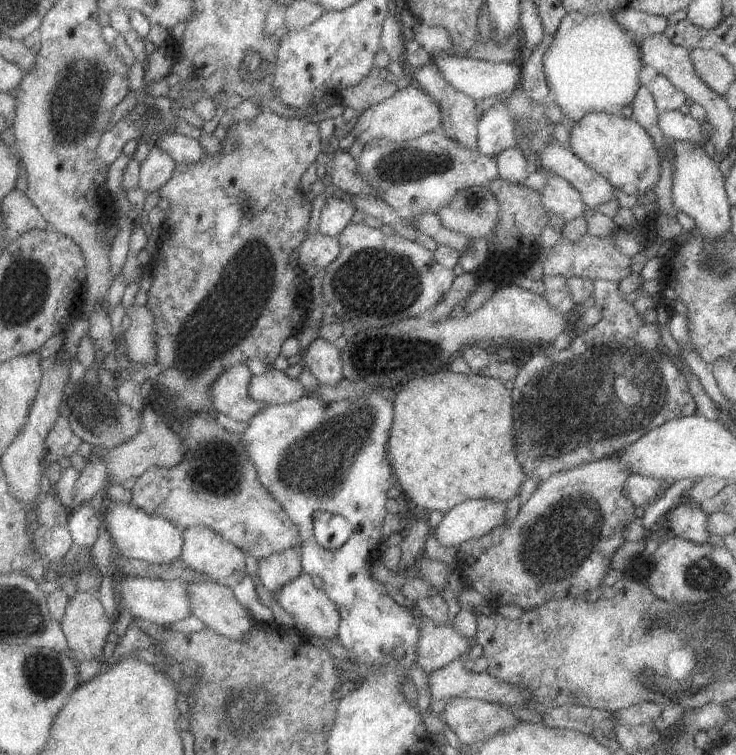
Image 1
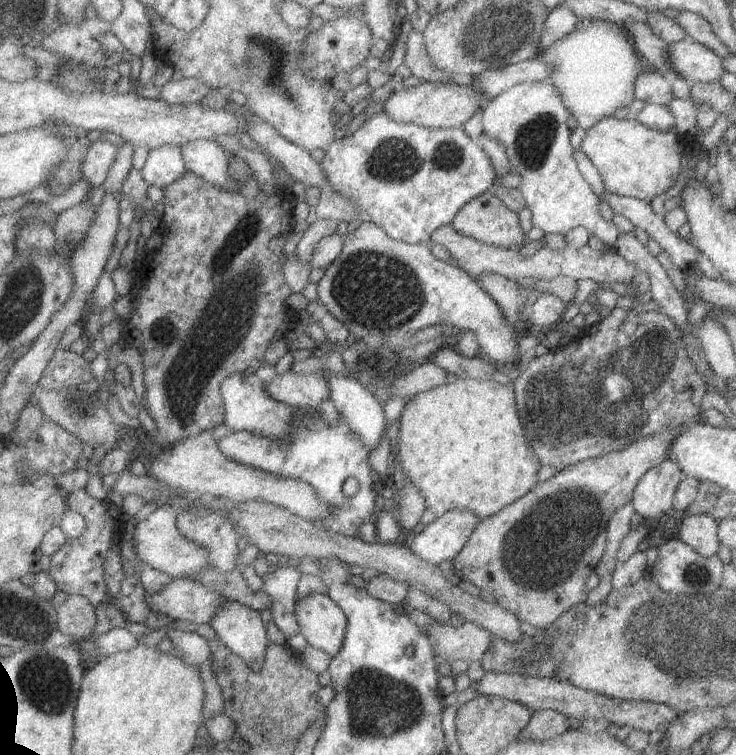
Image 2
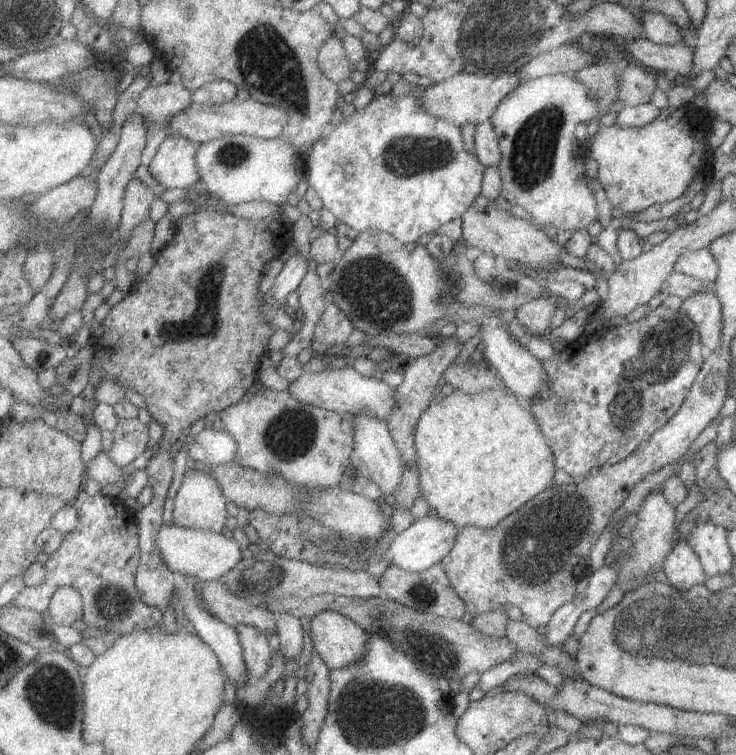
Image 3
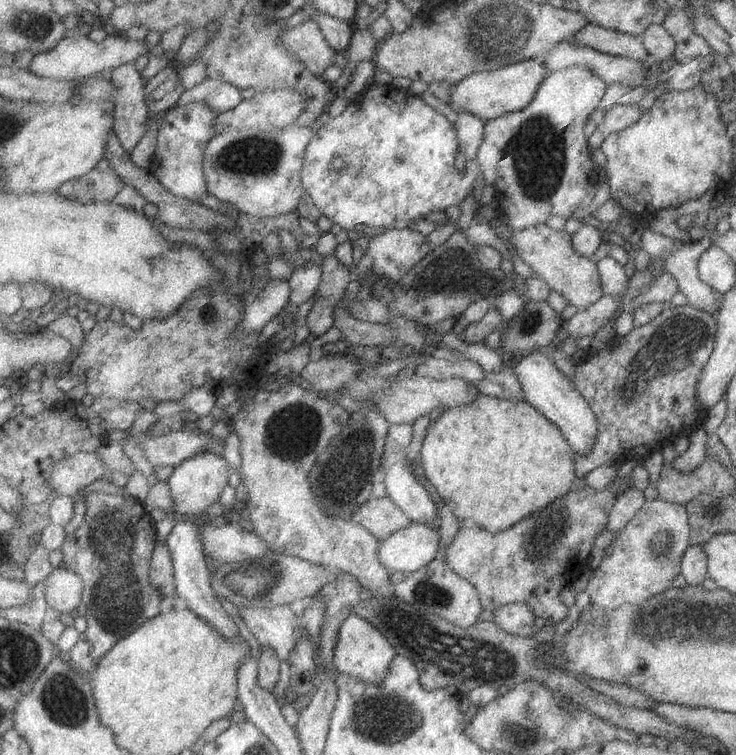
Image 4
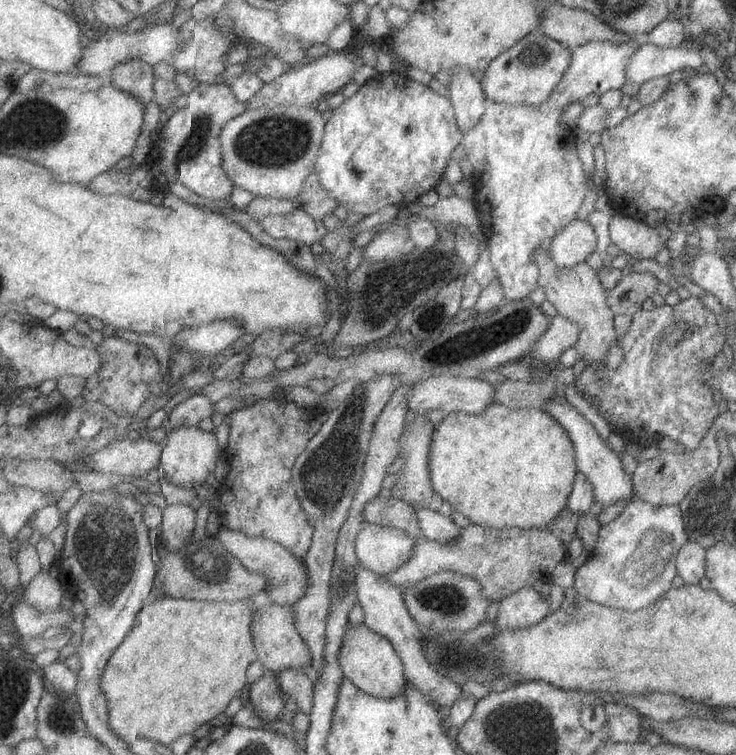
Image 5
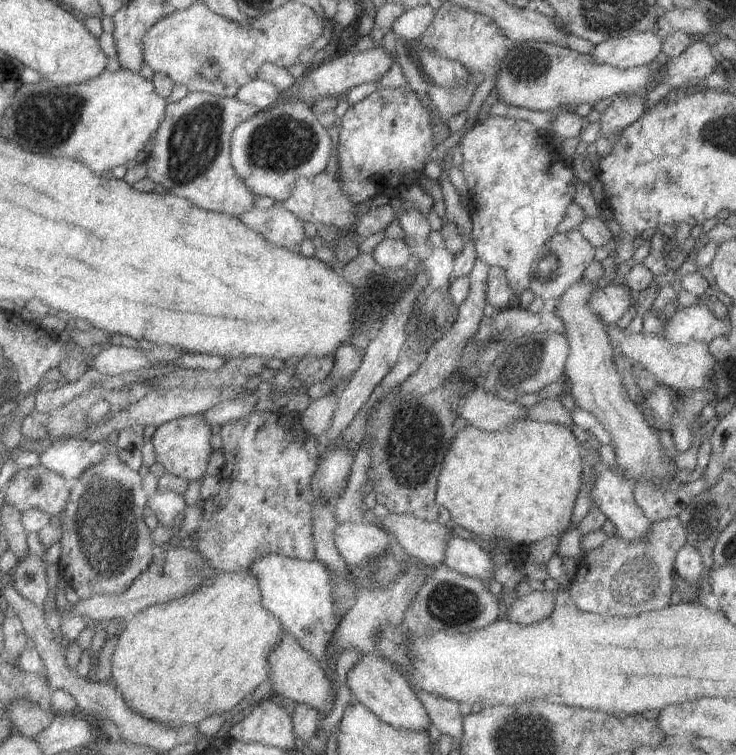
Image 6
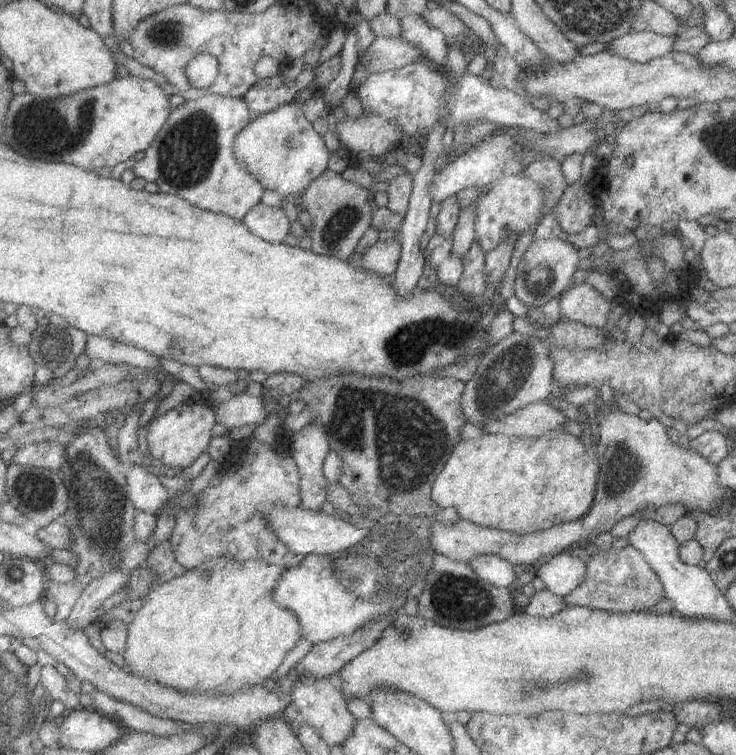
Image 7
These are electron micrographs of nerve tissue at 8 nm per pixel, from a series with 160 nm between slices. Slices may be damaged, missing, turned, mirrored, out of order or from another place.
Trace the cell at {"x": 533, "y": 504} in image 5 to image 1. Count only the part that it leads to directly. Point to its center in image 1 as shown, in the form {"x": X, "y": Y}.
{"x": 451, "y": 438}

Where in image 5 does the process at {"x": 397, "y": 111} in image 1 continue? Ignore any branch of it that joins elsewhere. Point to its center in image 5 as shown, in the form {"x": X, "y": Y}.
{"x": 525, "y": 74}

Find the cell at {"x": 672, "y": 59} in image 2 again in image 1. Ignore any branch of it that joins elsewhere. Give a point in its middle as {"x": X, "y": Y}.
{"x": 709, "y": 65}

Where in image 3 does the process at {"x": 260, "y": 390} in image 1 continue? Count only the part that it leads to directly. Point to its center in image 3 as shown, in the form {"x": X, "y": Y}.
{"x": 344, "y": 391}

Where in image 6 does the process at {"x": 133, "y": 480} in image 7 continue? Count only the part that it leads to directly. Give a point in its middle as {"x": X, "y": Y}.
{"x": 171, "y": 508}

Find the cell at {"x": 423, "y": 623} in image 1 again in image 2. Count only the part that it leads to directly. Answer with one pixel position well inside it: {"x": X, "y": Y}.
{"x": 468, "y": 643}

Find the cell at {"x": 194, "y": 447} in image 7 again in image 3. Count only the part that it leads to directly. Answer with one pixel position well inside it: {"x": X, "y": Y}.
{"x": 199, "y": 504}

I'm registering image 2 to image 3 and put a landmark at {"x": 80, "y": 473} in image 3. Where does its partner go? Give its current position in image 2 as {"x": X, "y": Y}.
{"x": 80, "y": 473}

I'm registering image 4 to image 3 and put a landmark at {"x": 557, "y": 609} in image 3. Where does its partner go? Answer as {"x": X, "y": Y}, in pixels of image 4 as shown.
{"x": 564, "y": 605}

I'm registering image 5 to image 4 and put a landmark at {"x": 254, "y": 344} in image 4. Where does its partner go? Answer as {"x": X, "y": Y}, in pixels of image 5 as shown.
{"x": 248, "y": 341}

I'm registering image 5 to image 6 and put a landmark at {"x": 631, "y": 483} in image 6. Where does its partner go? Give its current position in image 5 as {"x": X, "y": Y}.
{"x": 632, "y": 476}

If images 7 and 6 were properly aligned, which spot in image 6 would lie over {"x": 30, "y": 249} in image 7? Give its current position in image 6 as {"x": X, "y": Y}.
{"x": 35, "y": 247}

